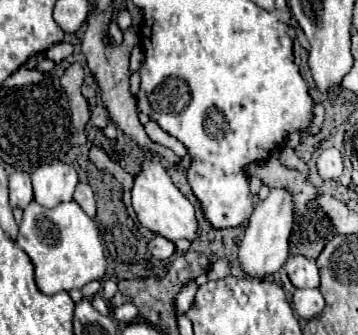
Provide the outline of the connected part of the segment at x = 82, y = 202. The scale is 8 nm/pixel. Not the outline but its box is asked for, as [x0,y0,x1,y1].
[74,169,96,217]

